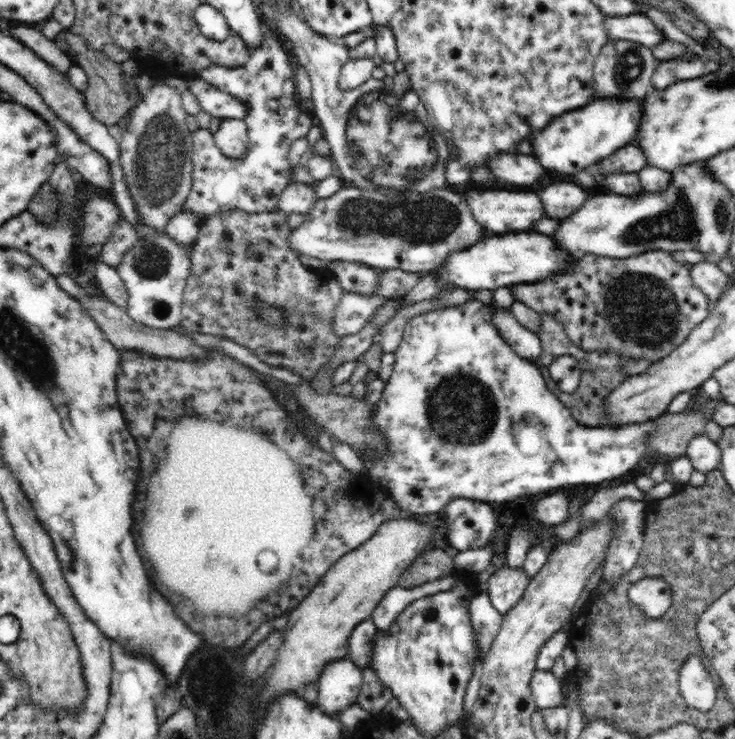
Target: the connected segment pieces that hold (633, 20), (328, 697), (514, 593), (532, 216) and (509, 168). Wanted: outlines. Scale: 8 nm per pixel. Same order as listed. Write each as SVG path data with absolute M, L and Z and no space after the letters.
M642 13L606 16L604 21L610 40L632 40L652 48L667 39L664 32L647 15L642 15Z
M350 658L338 659L329 662L320 673L317 680L318 696L317 704L324 713L328 713L330 717L337 718L337 714L344 710L347 706L357 702L360 692L361 682L363 679L361 669Z
M506 564L490 575L485 592L494 608L505 615L522 598L530 579L523 568L516 569Z
M470 192L468 196L464 194L464 199L468 200L474 219L490 232L529 232L529 229L544 217L542 200L534 192Z
M526 154L498 156L496 160L492 160L488 169L494 172L496 178L512 184L522 184L522 186L532 186L534 182L540 182L546 176L546 170L540 166L538 158Z

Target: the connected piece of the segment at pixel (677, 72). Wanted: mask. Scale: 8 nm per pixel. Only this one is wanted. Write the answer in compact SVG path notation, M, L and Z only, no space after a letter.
M705 57L685 60L681 58L659 61L651 78L653 89L665 89L679 80L690 80L713 73L719 62Z

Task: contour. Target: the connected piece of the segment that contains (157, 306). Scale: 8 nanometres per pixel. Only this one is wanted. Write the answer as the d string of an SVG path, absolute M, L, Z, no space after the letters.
M154 230L136 240L116 270L128 291L128 316L150 328L171 329L181 324L183 288L190 276L192 244L178 244L166 232Z

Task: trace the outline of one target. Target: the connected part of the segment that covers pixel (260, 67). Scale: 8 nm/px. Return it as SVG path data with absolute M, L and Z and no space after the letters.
M263 20L263 30L265 30L265 40L262 46L250 50L251 55L246 64L241 67L219 67L211 66L199 72L199 76L208 84L218 88L222 92L237 98L245 106L247 115L244 118L248 127L249 141L245 153L238 158L226 157L215 143L215 138L210 130L199 128L191 132L191 164L192 188L183 202L179 212L191 212L201 218L203 224L214 214L228 214L234 210L241 210L248 214L260 214L263 212L274 212L280 202L280 194L289 184L288 152L294 140L306 137L312 127L312 114L303 108L301 101L296 94L296 83L292 75L292 66L288 59L290 55L278 41L276 30L269 30L269 25Z

